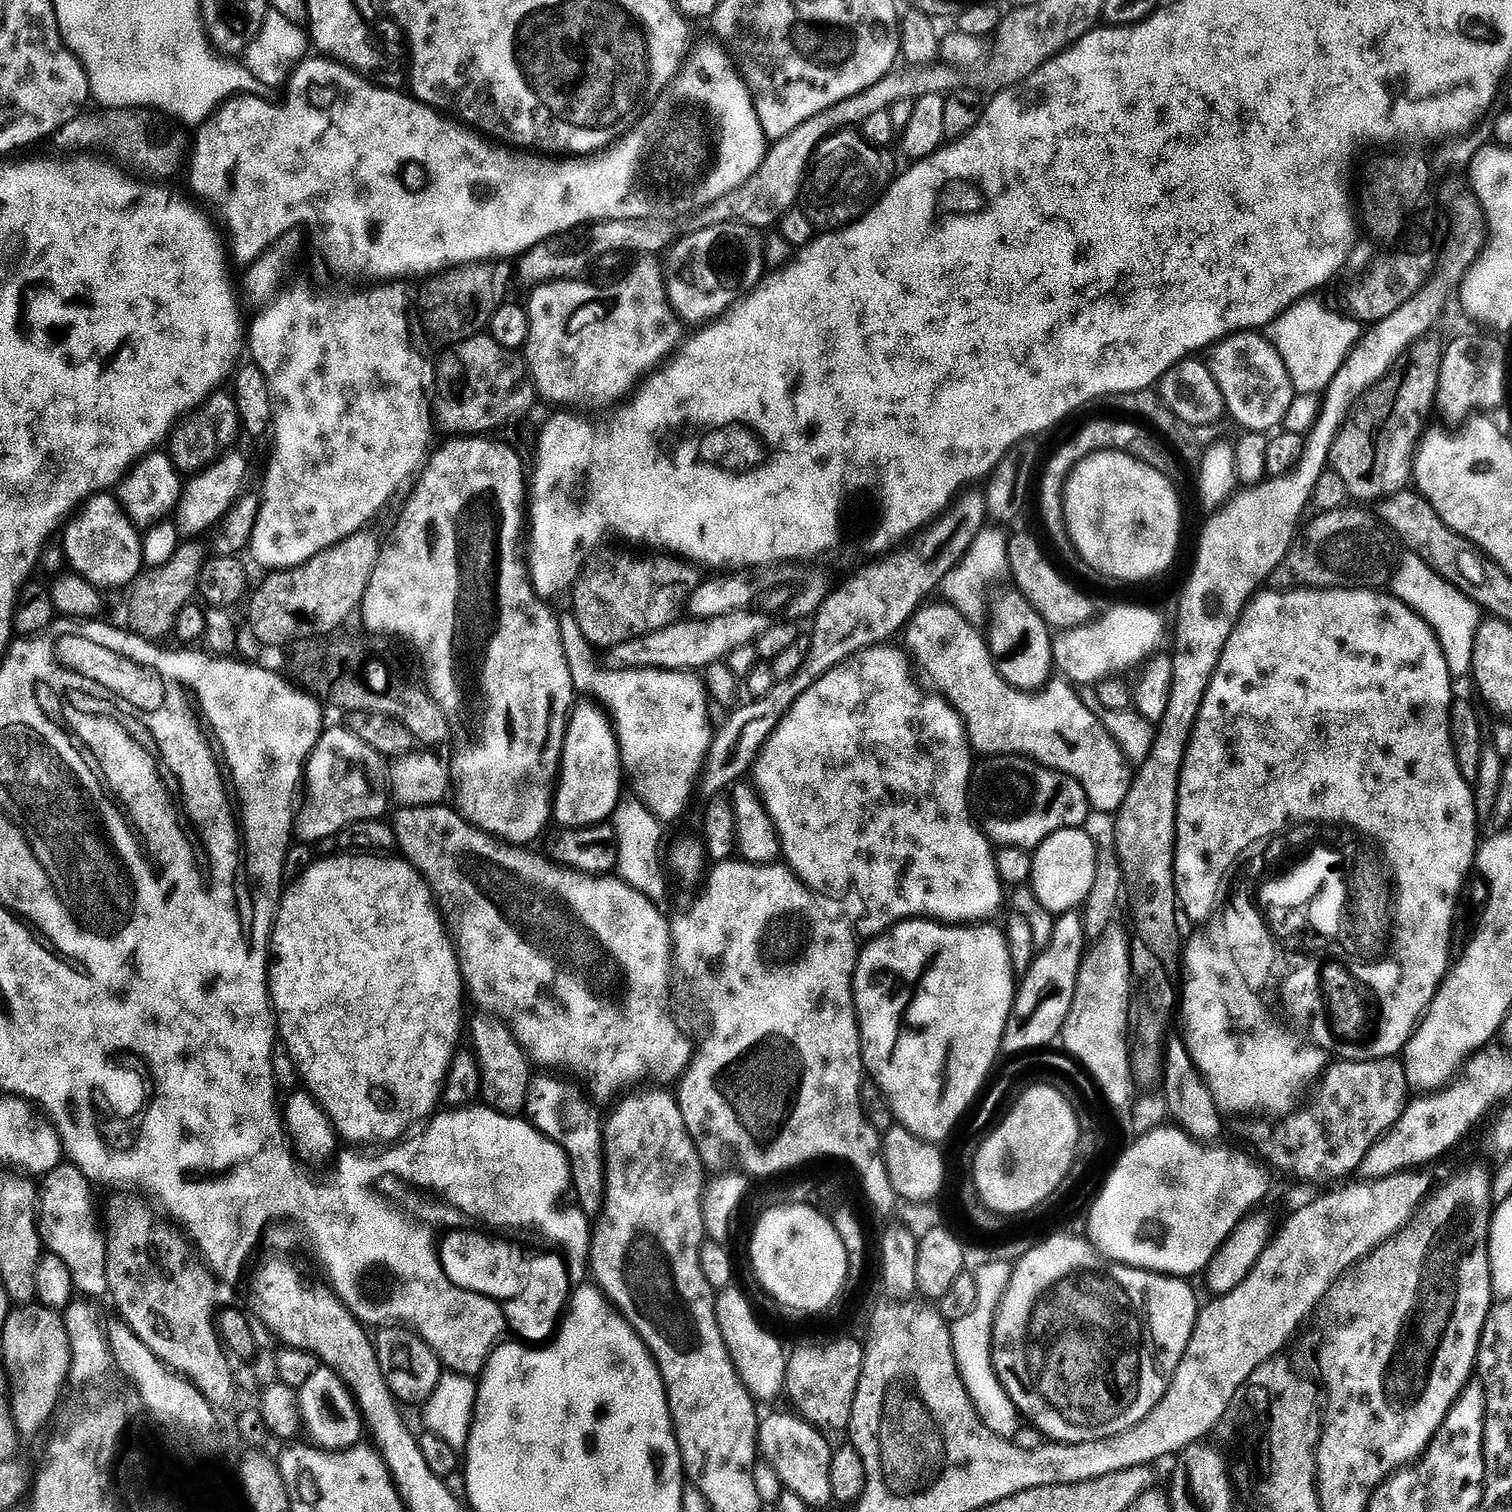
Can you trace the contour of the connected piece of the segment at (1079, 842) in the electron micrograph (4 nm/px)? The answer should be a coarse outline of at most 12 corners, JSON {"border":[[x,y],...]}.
{"border":[[1063,828],[1032,856],[1030,887],[1053,914],[1094,886],[1096,846]]}

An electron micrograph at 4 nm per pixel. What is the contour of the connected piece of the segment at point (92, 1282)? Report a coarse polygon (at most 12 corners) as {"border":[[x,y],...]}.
{"border":[[64,1162],[42,1180],[43,1247],[80,1295],[108,1296],[107,1239],[90,1181]]}

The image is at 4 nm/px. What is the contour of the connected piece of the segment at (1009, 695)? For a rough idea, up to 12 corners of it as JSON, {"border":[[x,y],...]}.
{"border":[[950,604],[921,607],[906,648],[963,716],[971,747],[1025,755],[1116,814],[1134,772],[1064,678],[1000,677]]}

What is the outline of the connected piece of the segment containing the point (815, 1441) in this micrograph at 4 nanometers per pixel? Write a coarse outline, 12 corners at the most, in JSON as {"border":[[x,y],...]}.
{"border":[[772,1414],[758,1448],[810,1508],[830,1504],[833,1447],[799,1415]]}

